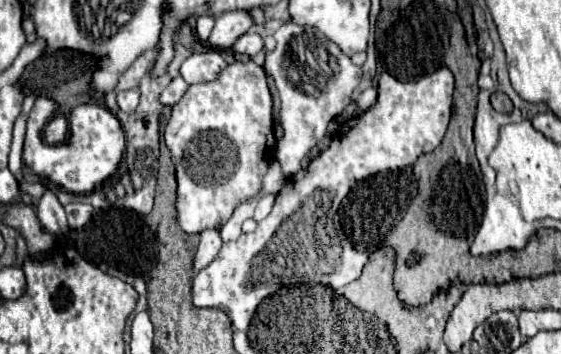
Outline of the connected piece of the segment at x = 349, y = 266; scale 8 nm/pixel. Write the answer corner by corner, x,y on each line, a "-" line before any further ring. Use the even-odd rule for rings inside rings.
448,67
410,83
382,73
378,101
366,115
354,119
346,133
338,133
326,151
286,181
276,195
272,213
258,223
254,233
224,243
218,257
196,273
194,305
218,307
226,311
236,329
248,331
260,301
284,285
322,283
340,289
354,281
362,273
368,253
358,253
340,227
338,207
342,199
356,181
382,171
410,167
418,155
434,151
450,121
452,91
454,77

